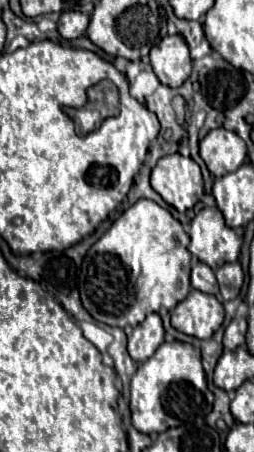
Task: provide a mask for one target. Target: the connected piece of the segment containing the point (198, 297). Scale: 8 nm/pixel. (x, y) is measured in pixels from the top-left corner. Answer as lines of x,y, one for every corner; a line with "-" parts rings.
191,290
189,296
171,310
171,324
183,334
195,338
211,338
221,328
225,310
221,302
199,290

